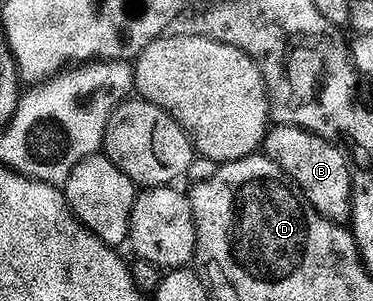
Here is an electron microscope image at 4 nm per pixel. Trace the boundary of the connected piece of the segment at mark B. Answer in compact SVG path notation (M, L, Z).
M275 125L268 130L265 154L295 182L326 219L343 221L351 213L351 164L342 146L301 127Z

